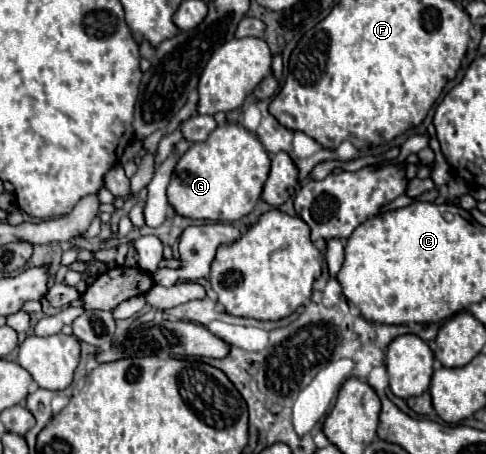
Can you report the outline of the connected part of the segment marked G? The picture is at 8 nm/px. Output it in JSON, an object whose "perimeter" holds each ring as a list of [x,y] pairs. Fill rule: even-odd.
{"perimeter":[[[242,124],[218,126],[206,142],[192,144],[178,160],[168,186],[168,202],[186,218],[234,222],[254,210],[268,174],[270,156],[256,134],[248,132]]]}

